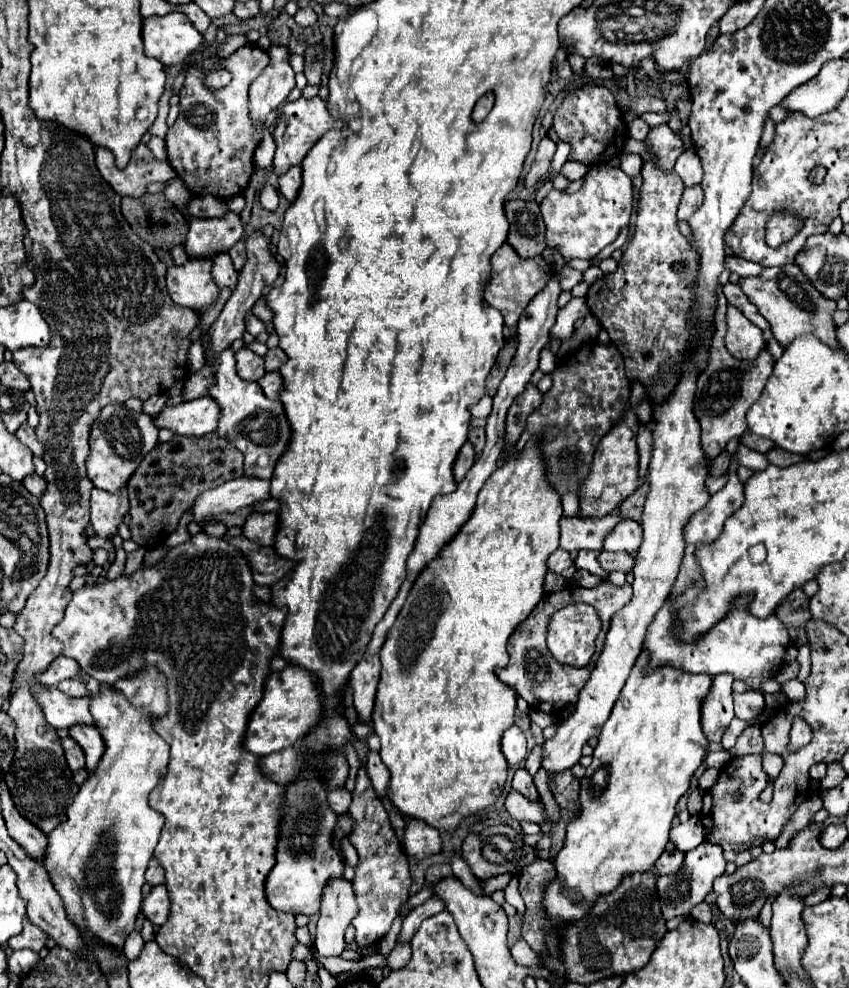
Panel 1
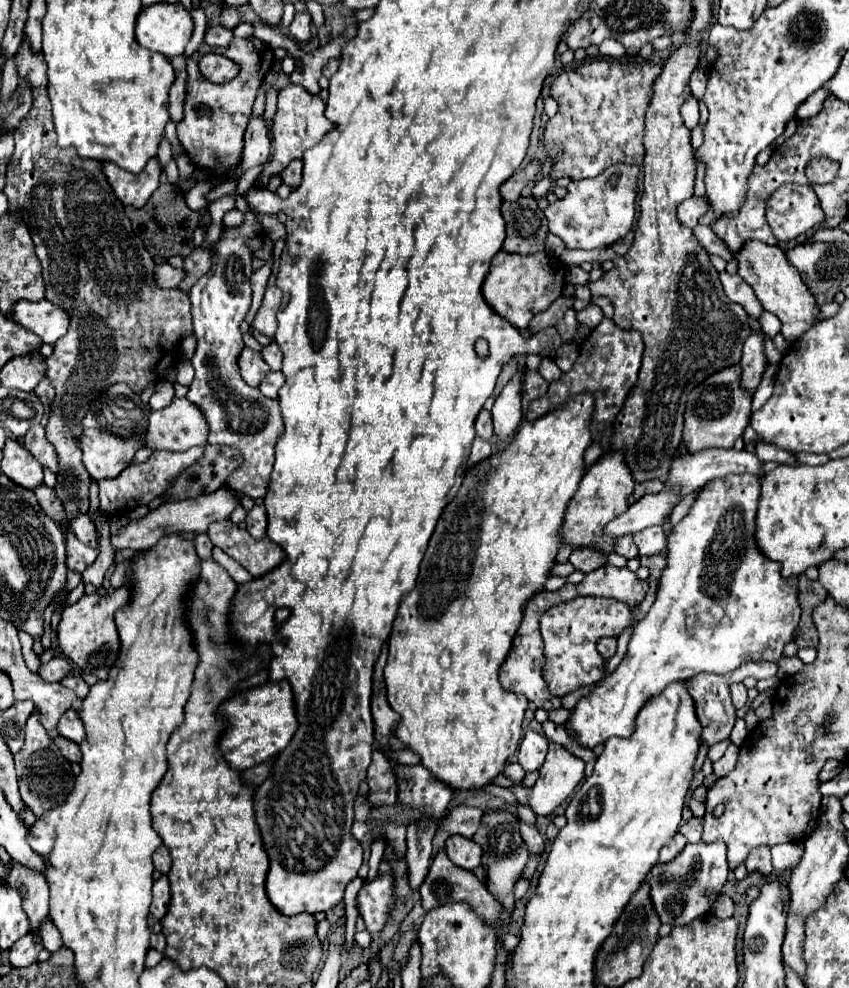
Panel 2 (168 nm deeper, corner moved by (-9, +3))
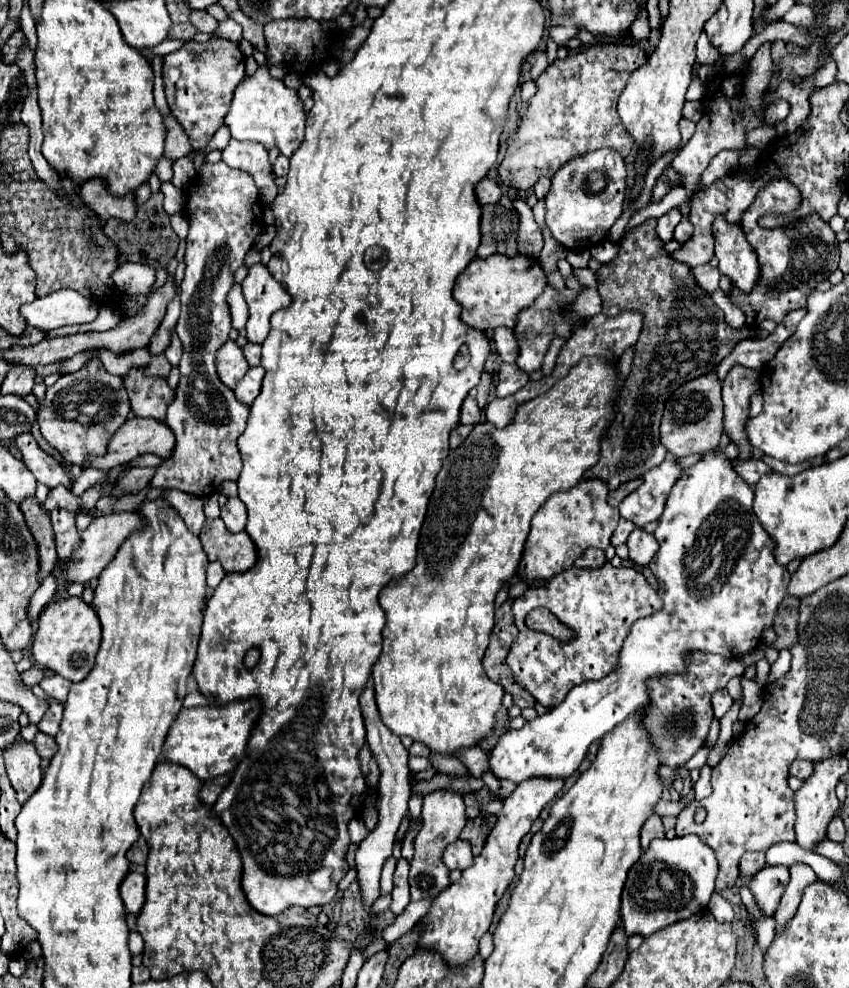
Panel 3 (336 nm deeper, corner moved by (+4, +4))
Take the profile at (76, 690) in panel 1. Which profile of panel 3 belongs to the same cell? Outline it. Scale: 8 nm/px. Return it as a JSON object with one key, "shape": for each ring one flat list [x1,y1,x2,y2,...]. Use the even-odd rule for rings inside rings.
{"shape":[[51,675,51,677,45,677,41,683,41,689,45,693,49,693,53,699,57,699,59,703,65,703,67,699,67,693,69,693,69,687,71,687,71,681,59,677,59,675]]}

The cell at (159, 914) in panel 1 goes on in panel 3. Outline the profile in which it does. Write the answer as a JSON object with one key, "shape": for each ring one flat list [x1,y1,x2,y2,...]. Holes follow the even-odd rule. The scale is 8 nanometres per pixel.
{"shape":[[127,873,123,883,121,883,121,899,123,899,123,905,129,913,137,915,139,909,143,907,143,901,145,901,145,875,141,873]]}

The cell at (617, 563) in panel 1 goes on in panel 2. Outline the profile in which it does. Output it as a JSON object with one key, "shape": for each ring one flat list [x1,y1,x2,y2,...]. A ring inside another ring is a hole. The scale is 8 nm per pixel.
{"shape":[[624,536,624,538,618,538,614,542,614,554,620,554,624,558,636,558,638,556,638,550,636,550,636,544,632,542,632,536]]}

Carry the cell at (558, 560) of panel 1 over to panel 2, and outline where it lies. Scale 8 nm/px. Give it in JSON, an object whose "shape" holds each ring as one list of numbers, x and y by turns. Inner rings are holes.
{"shape":[[580,548,580,550,574,550,572,556,570,556,570,564,576,568,576,570,582,570,582,572,592,572,596,568,600,568,602,564,606,562,606,554,602,552,596,552,596,550,590,550,590,548]]}

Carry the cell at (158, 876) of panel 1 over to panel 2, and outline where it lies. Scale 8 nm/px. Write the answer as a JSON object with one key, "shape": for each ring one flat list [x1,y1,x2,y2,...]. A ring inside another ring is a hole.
{"shape":[[160,846,160,848,154,852,152,860,154,860,154,868,156,868,158,872,162,872,162,874,168,874,168,872,170,872,172,858,170,858,170,852,168,852,164,846]]}

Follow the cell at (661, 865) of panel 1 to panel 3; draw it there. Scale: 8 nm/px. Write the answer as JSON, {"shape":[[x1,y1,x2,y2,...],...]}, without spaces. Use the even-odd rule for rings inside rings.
{"shape":[[651,815,647,821,645,821,645,825,643,825,643,829,641,829,641,847,643,847,643,851,647,849,647,845,653,841,653,839,663,839,665,837,665,831,663,831,663,823,661,823,661,817,659,815]]}

